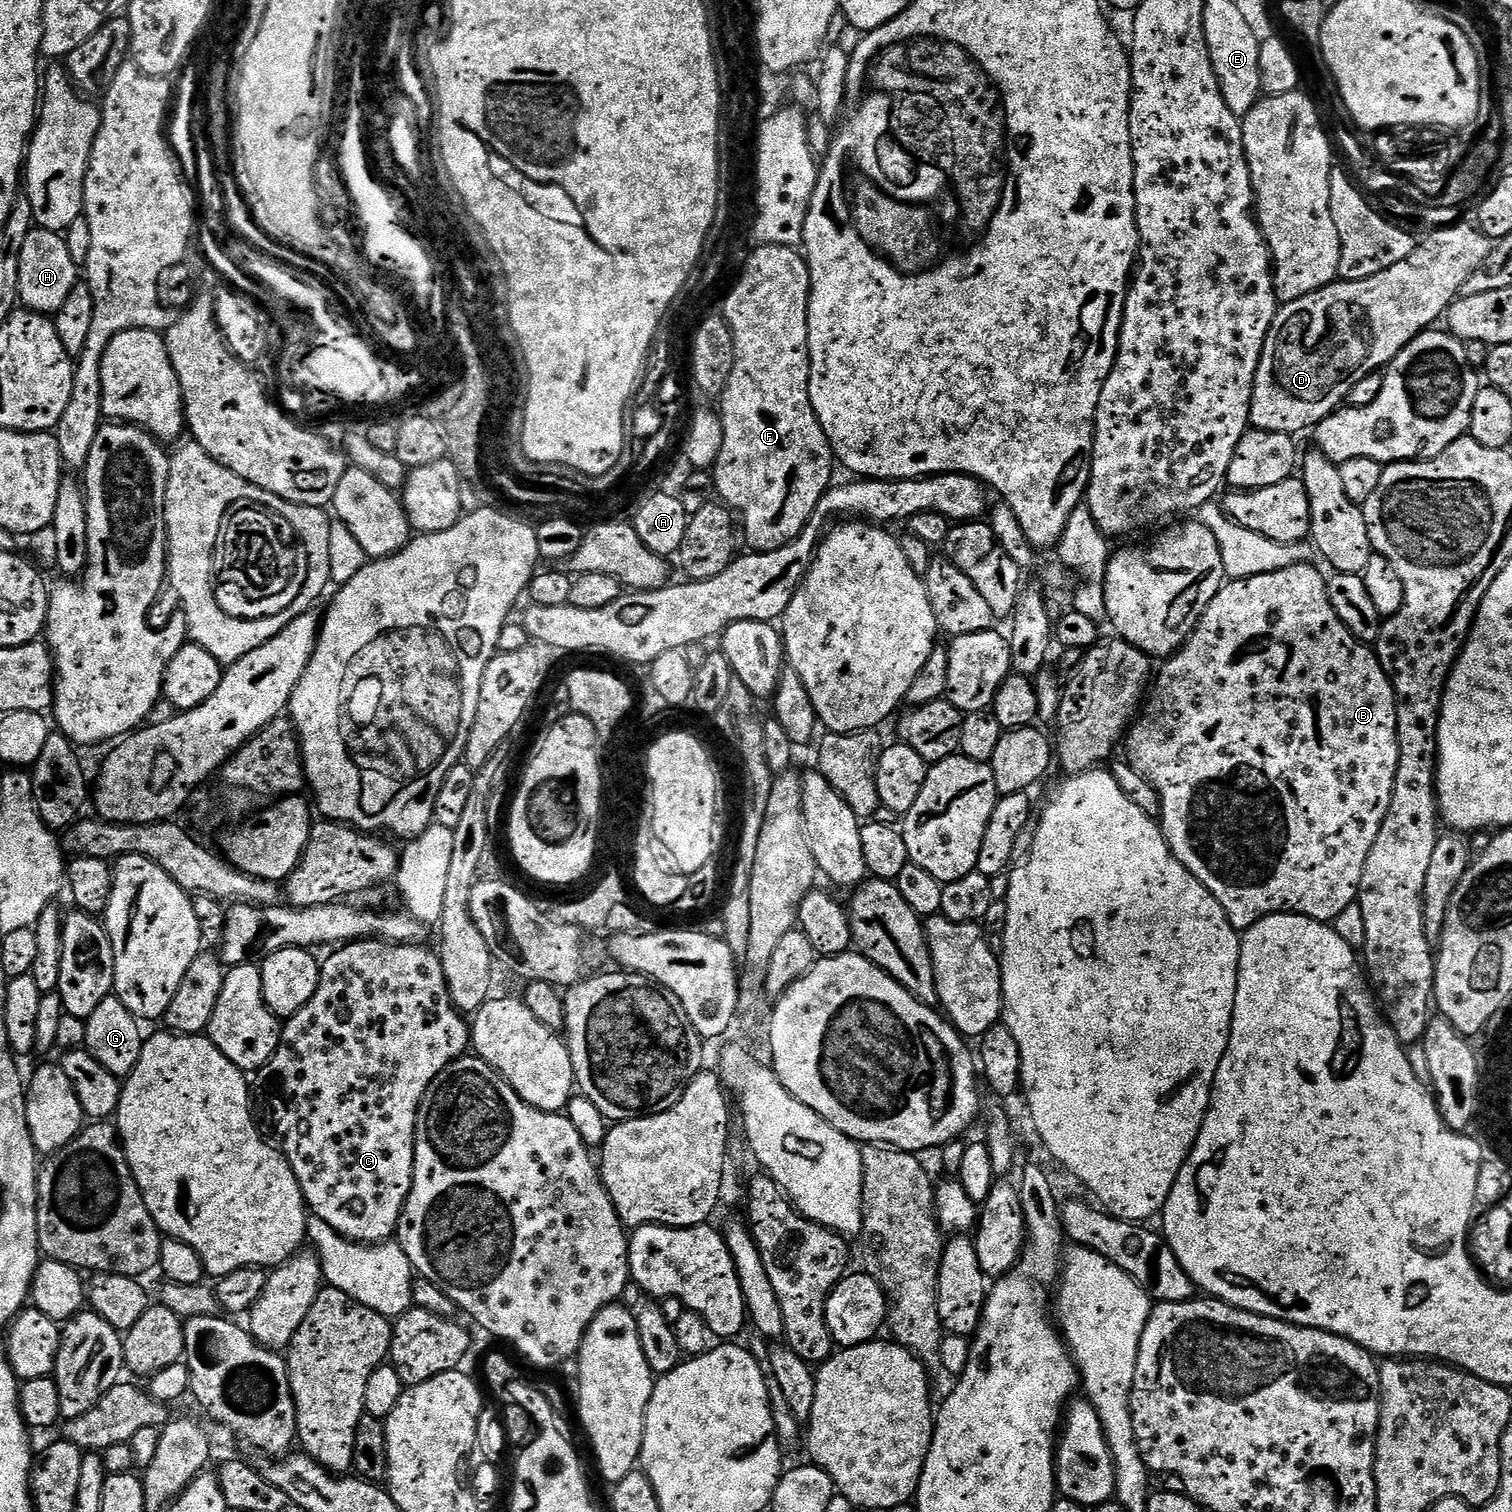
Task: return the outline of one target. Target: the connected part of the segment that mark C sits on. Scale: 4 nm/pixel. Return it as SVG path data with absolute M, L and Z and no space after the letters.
M353 940L351 944L329 951L332 953L326 958L323 957L320 965L320 981L318 990L314 990L314 998L310 998L310 1002L306 1002L302 1010L283 1021L280 1044L276 1047L275 1054L254 1076L255 1107L264 1111L264 1116L268 1119L268 1128L276 1135L275 1143L290 1162L309 1213L315 1219L326 1222L326 1226L333 1228L340 1236L354 1240L357 1244L382 1244L396 1236L400 1215L414 1182L416 1115L420 1103L430 1082L434 1082L434 1078L438 1078L438 1074L442 1074L442 1070L446 1070L450 1062L465 1055L470 1048L470 1024L450 998L446 974L442 974L439 955L433 949L431 952L424 947L420 944L394 944L386 940Z

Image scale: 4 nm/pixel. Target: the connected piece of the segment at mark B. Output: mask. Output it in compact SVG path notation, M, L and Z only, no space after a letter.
M1305 562L1286 566L1286 570L1258 574L1254 578L1228 580L1224 587L1218 590L1218 594L1214 594L1210 606L1206 606L1194 634L1190 634L1190 638L1180 647L1180 651L1167 657L1161 663L1164 664L1161 668L1159 665L1154 676L1154 683L1126 733L1128 765L1134 770L1138 770L1138 774L1142 774L1142 778L1146 778L1146 782L1150 782L1150 786L1154 786L1154 790L1158 790L1158 798L1162 802L1162 814L1158 823L1170 850L1178 858L1178 862L1182 862L1182 866L1186 866L1186 870L1190 870L1190 874L1194 874L1194 878L1198 878L1198 882L1202 882L1202 886L1206 886L1206 890L1210 890L1210 894L1214 894L1214 898L1218 898L1222 910L1226 910L1226 918L1230 918L1230 926L1234 926L1236 931L1241 934L1247 932L1250 926L1254 926L1264 916L1272 916L1276 912L1291 912L1294 916L1305 916L1311 920L1334 922L1338 918L1338 914L1342 914L1342 910L1346 910L1346 906L1357 903L1362 886L1362 870L1366 870L1366 858L1370 858L1374 838L1378 838L1378 830L1382 830L1382 822L1390 810L1390 802L1394 794L1394 778L1398 774L1400 765L1400 747L1396 733L1396 692L1392 689L1390 678L1382 670L1375 651L1369 645L1356 640L1354 634L1350 634L1350 630L1342 622L1342 618L1338 618L1338 614L1334 614L1334 606L1330 606L1330 594L1325 573L1320 573L1314 565L1315 563Z

